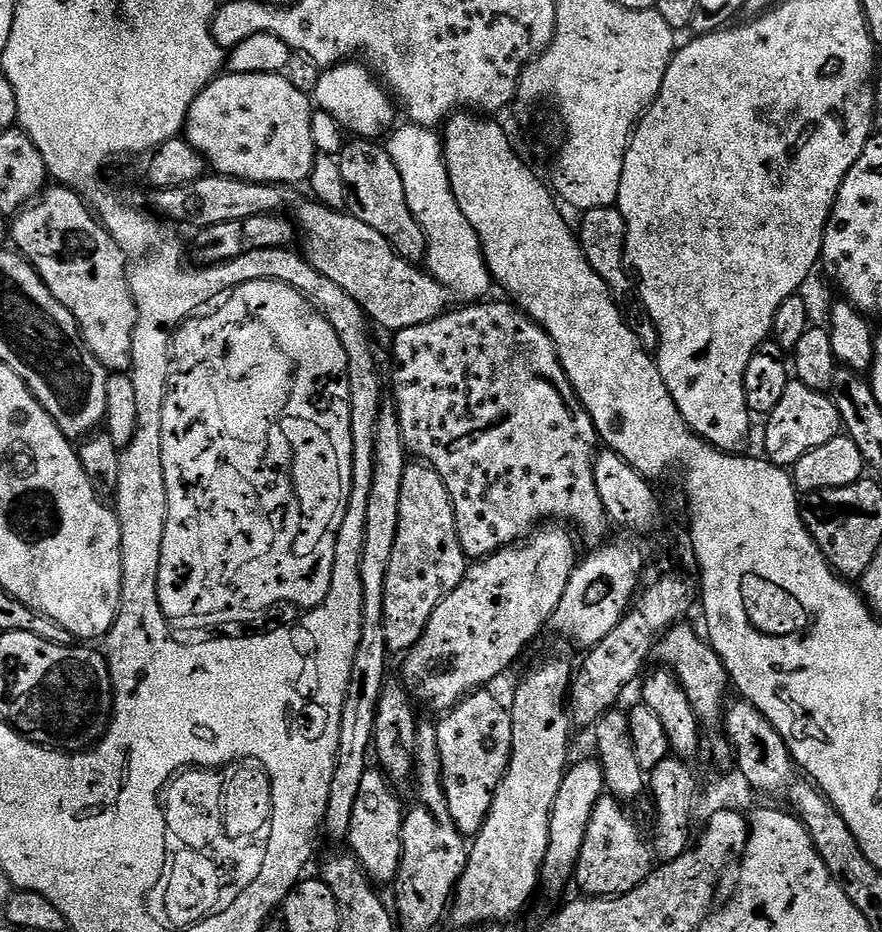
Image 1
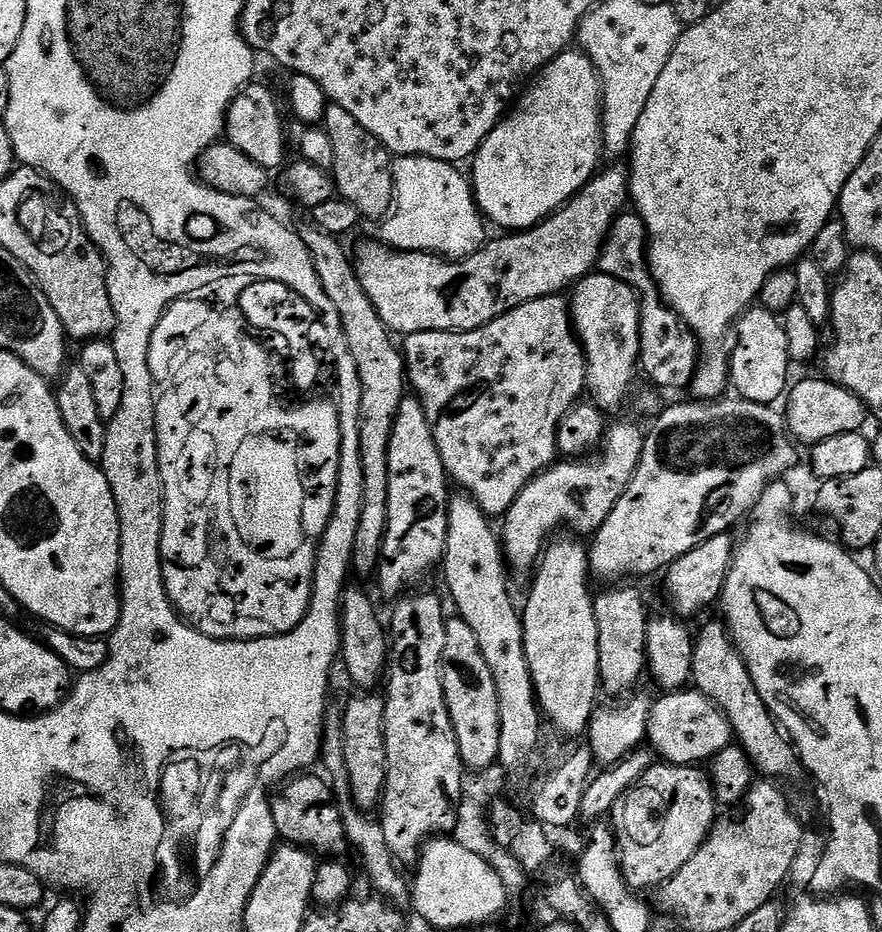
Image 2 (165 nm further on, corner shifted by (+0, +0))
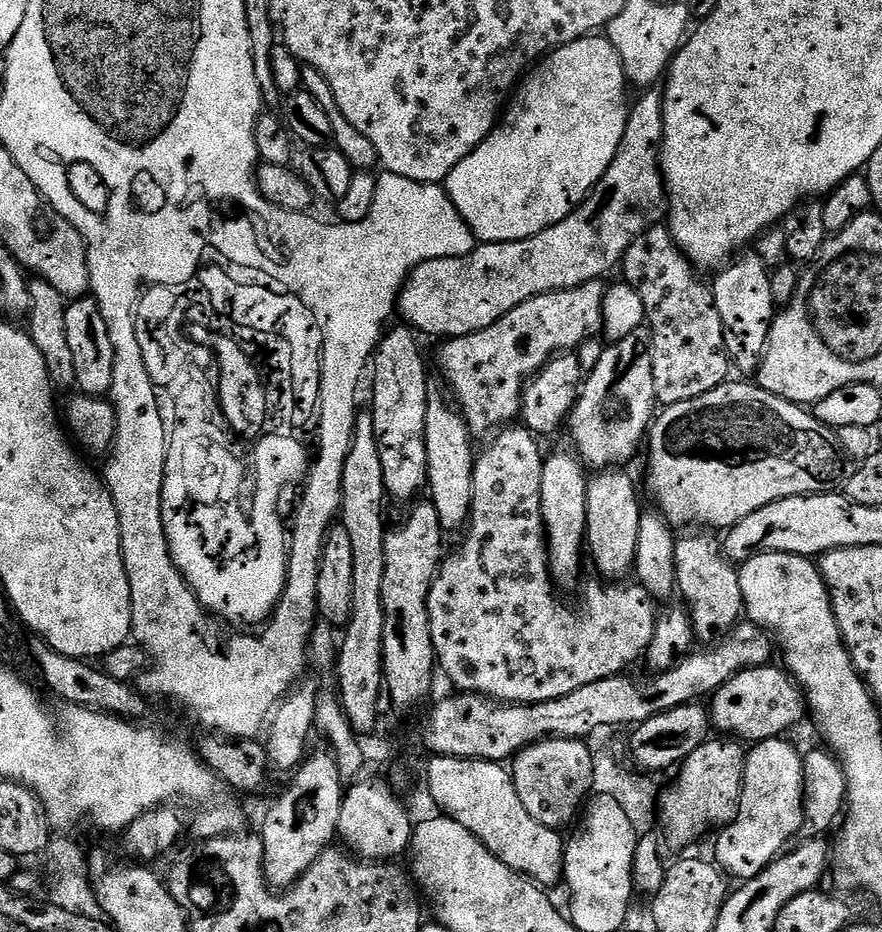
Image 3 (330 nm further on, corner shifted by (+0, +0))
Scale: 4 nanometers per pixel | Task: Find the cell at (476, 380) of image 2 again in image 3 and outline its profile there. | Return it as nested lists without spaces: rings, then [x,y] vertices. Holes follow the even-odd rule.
[[[603,279],[591,280],[577,288],[567,288],[561,292],[547,292],[538,298],[530,298],[514,306],[510,314],[498,318],[494,326],[469,336],[448,338],[441,343],[444,344],[440,348],[440,372],[445,380],[443,383],[450,389],[460,413],[464,415],[469,432],[492,434],[511,425],[520,415],[520,399],[524,393],[526,381],[535,376],[544,367],[544,363],[551,360],[553,356],[571,353],[579,344],[586,343],[595,332],[599,333],[603,329],[606,291],[604,283]]]

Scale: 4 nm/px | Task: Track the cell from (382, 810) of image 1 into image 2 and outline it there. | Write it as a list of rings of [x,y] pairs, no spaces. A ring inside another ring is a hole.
[[[376,694],[353,695],[347,701],[348,705],[343,705],[342,715],[344,718],[344,761],[348,771],[348,785],[352,791],[352,803],[358,808],[372,810],[379,805],[384,796],[386,786],[386,738],[384,737],[384,701],[385,697],[372,696]]]

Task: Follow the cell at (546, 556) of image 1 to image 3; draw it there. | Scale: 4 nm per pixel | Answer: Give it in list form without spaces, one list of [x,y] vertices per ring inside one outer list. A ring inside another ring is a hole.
[[[641,326],[638,330],[634,330],[630,334],[626,334],[626,338],[617,340],[607,345],[609,348],[601,354],[596,360],[596,365],[591,365],[590,371],[585,375],[584,382],[580,386],[580,396],[576,399],[575,406],[572,407],[572,414],[568,417],[566,424],[570,429],[572,427],[572,444],[576,456],[579,457],[580,463],[588,470],[608,470],[613,466],[624,466],[624,463],[635,454],[641,451],[642,445],[645,443],[646,437],[650,431],[650,425],[654,419],[654,413],[657,411],[656,395],[654,394],[654,366],[652,365],[652,333],[647,327]]]

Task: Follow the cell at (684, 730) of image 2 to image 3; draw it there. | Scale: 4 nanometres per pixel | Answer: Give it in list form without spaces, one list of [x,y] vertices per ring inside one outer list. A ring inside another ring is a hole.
[[[765,666],[747,668],[730,678],[710,697],[710,724],[717,733],[727,734],[740,742],[775,740],[788,734],[788,731],[806,716],[806,697],[799,684],[788,675],[783,667]]]

